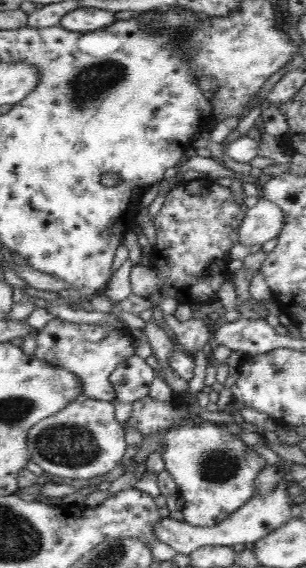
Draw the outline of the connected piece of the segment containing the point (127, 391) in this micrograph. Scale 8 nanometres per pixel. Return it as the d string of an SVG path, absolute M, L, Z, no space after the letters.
M131 356L113 372L110 384L116 392L115 402L134 403L149 395L155 374L142 357Z

